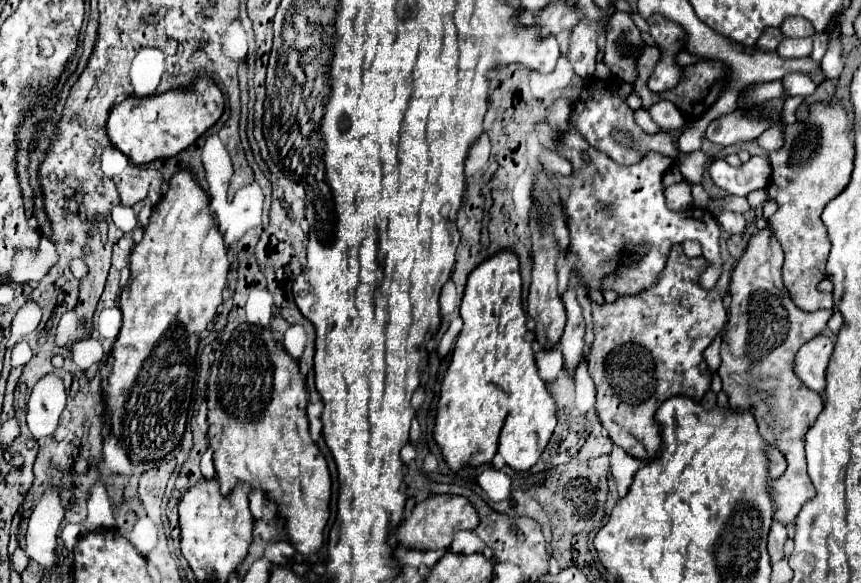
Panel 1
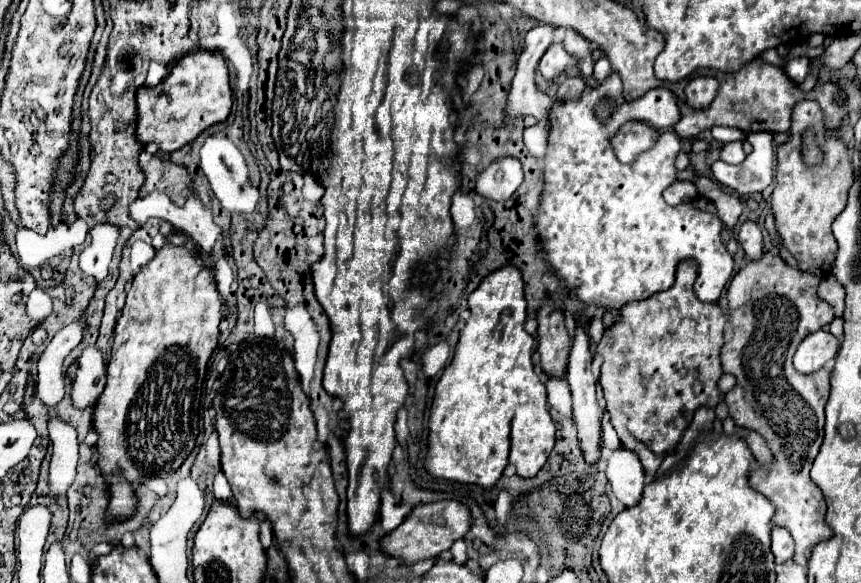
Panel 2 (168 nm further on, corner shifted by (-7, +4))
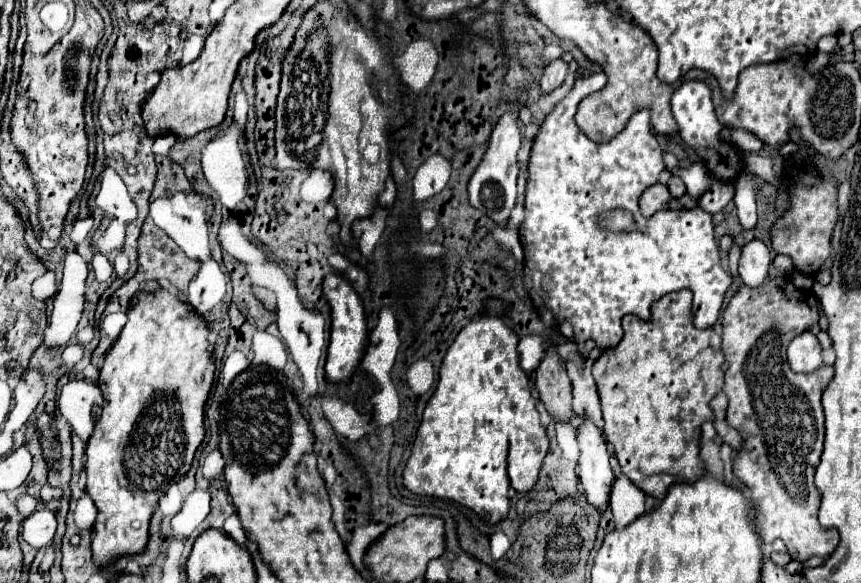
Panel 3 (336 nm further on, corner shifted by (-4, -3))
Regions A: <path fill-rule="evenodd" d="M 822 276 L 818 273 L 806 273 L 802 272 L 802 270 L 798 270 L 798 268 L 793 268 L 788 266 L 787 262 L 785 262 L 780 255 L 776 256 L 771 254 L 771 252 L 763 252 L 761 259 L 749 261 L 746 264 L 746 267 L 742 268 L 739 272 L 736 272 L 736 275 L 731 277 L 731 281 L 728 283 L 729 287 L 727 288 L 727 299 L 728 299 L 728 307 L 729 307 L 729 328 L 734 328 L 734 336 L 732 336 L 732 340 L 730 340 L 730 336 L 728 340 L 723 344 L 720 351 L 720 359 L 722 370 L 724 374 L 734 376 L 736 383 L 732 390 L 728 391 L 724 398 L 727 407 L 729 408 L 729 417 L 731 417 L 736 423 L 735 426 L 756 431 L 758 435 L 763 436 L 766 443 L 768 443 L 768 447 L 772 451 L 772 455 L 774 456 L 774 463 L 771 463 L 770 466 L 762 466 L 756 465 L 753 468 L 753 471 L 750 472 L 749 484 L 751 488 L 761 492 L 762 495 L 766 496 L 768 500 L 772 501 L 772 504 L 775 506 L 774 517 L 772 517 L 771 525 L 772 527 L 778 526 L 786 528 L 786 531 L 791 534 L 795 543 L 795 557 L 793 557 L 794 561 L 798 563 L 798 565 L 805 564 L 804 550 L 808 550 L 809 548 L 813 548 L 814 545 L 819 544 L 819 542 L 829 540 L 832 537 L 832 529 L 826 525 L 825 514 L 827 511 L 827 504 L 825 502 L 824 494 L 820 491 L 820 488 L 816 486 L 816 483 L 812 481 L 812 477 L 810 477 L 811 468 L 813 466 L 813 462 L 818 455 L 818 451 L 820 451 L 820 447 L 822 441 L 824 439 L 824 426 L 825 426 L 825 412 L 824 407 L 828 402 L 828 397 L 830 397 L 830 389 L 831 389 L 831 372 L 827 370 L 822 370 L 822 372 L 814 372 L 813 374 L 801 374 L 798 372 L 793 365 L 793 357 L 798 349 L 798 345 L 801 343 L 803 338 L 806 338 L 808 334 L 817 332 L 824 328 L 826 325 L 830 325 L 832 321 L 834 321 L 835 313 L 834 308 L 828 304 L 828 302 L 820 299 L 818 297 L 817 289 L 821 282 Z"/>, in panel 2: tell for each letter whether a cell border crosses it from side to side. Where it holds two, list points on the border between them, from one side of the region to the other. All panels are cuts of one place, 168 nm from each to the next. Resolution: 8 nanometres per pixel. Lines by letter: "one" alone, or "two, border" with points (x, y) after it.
A: one

